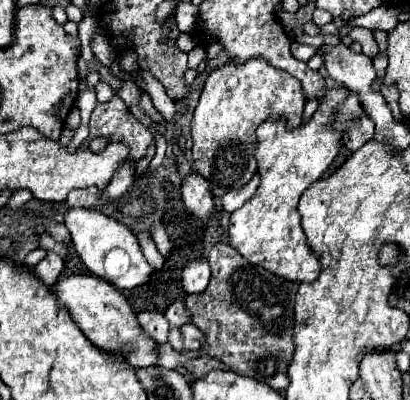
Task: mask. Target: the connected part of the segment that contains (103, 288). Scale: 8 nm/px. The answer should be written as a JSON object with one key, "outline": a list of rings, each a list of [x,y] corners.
{"outline":[[[60,274],[60,278],[50,286],[52,294],[56,296],[56,302],[60,310],[66,310],[72,320],[78,324],[82,334],[96,344],[98,348],[114,354],[122,354],[132,368],[144,368],[156,362],[156,342],[148,338],[138,322],[136,314],[122,296],[120,290],[116,290],[110,282],[104,282],[96,276],[80,276],[80,274]]]}

